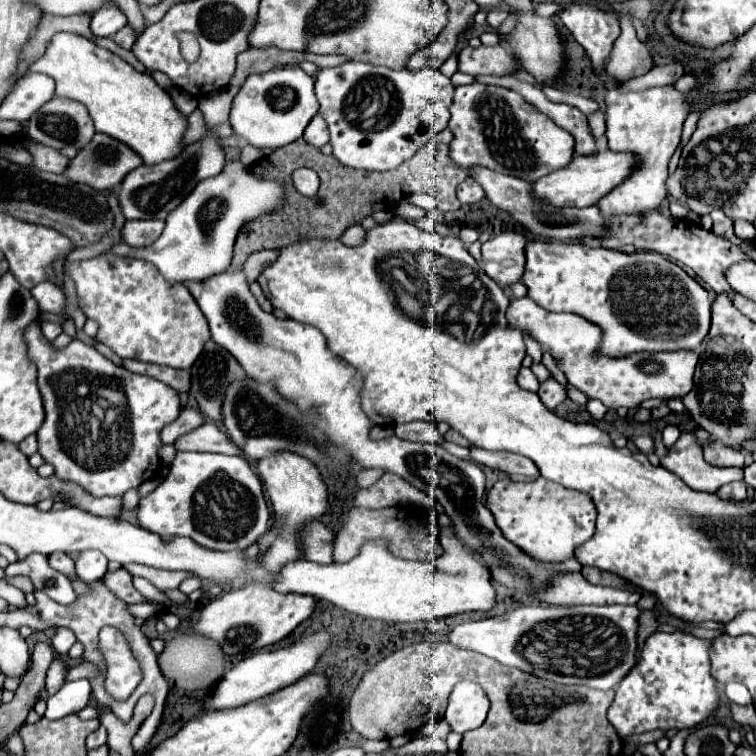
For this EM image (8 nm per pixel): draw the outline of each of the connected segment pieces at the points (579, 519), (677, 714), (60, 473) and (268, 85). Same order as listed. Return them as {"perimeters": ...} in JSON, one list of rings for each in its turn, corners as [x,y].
{"perimeters":[[[[503,478],[487,492],[487,508],[495,516],[503,536],[537,562],[557,564],[573,558],[573,552],[595,534],[597,510],[593,500],[577,490],[563,488],[551,480],[513,482]]],[[[653,632],[647,640],[645,646],[641,650],[641,662],[621,680],[621,684],[617,686],[617,696],[607,712],[609,722],[613,724],[613,728],[617,730],[617,734],[625,740],[631,734],[641,734],[647,730],[655,730],[655,728],[693,728],[699,722],[707,720],[717,704],[719,704],[719,690],[717,690],[717,682],[711,676],[711,664],[709,664],[709,640],[691,636],[691,634],[683,634],[683,632]]],[[[31,322],[25,328],[23,342],[27,346],[27,358],[37,366],[37,384],[45,406],[45,422],[37,432],[39,454],[47,464],[55,468],[55,476],[59,480],[73,482],[91,496],[99,498],[99,496],[123,496],[127,490],[137,488],[141,482],[159,476],[161,470],[159,434],[163,426],[171,424],[181,412],[179,404],[159,404],[159,400],[177,394],[171,386],[149,376],[133,374],[123,366],[115,366],[93,346],[87,346],[81,340],[73,340],[65,348],[55,348],[47,338],[43,338],[37,322]]],[[[275,68],[265,74],[253,74],[233,98],[229,124],[237,136],[255,148],[281,148],[295,142],[309,120],[315,116],[319,102],[313,90],[313,78],[301,68]]]]}

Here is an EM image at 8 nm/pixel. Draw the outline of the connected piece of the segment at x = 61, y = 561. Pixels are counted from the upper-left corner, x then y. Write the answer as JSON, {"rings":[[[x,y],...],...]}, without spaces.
{"rings":[[[55,552],[55,554],[51,554],[51,556],[49,556],[49,566],[55,568],[55,570],[59,570],[61,574],[65,574],[67,578],[77,578],[73,560],[71,560],[67,554],[63,554],[63,552]]]}

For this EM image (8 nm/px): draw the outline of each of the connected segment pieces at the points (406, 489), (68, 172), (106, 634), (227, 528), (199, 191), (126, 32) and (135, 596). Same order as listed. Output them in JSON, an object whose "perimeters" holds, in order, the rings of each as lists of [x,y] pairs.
{"perimeters":[[[[383,474],[373,486],[359,490],[355,494],[355,506],[361,508],[369,508],[369,510],[379,510],[379,508],[389,508],[389,506],[397,506],[399,502],[413,502],[419,506],[427,506],[433,508],[435,512],[443,512],[443,508],[431,498],[427,496],[427,492],[417,490],[415,486],[411,486],[409,482],[405,482],[401,476],[397,474]]],[[[95,132],[91,142],[85,148],[81,148],[79,154],[69,162],[69,166],[65,168],[65,176],[71,178],[73,182],[87,184],[95,190],[113,190],[119,186],[119,182],[125,178],[125,174],[137,166],[141,166],[141,158],[129,146],[123,146],[119,140],[115,140],[111,136]]],[[[105,626],[99,632],[99,650],[107,666],[105,676],[107,694],[117,702],[127,700],[143,680],[143,670],[135,656],[131,654],[127,640],[119,630]]],[[[177,452],[171,462],[171,470],[167,478],[145,498],[141,498],[137,506],[137,524],[143,530],[149,530],[163,538],[163,542],[171,542],[177,536],[187,536],[199,546],[215,552],[233,552],[245,550],[255,544],[259,536],[263,536],[269,528],[269,510],[263,498],[263,488],[255,472],[249,468],[247,460],[241,456],[225,456],[225,454],[201,454],[201,452]]],[[[239,160],[225,164],[223,172],[199,182],[193,192],[167,216],[163,234],[147,248],[129,248],[125,242],[115,244],[109,252],[153,262],[169,282],[203,280],[211,274],[225,272],[231,264],[231,250],[243,224],[281,210],[285,204],[283,184],[259,178]]],[[[127,24],[127,26],[123,26],[117,34],[113,34],[113,40],[121,46],[121,48],[131,48],[133,46],[133,42],[135,42],[135,38],[137,38],[137,32]]],[[[119,568],[115,572],[107,572],[103,576],[103,582],[105,586],[115,594],[119,596],[123,602],[127,604],[137,604],[137,602],[151,602],[147,600],[143,594],[139,594],[135,588],[133,588],[133,582],[131,582],[131,574],[127,574],[125,568]]]]}

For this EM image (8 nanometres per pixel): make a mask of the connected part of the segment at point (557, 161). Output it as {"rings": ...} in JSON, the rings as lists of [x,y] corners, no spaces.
{"rings":[[[473,82],[469,86],[457,86],[453,104],[449,106],[453,132],[451,158],[465,170],[473,164],[481,164],[489,170],[511,174],[527,182],[561,168],[573,156],[573,138],[567,130],[559,128],[549,116],[541,114],[533,104],[513,90],[501,86],[487,86]]]}

